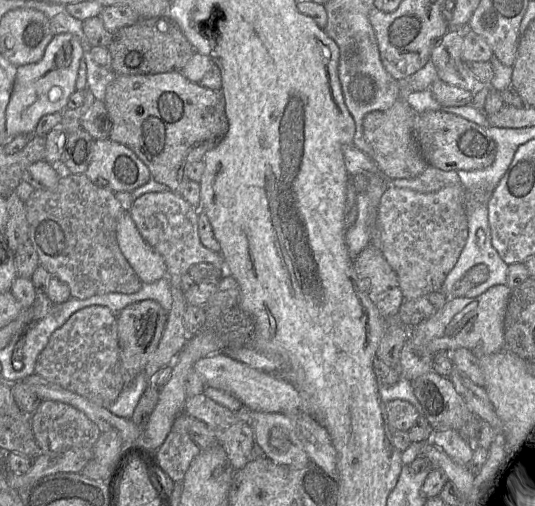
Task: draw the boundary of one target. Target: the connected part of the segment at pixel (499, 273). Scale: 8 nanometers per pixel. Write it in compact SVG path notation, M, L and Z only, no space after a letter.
M467 189L464 190L464 206L468 219L468 237L457 263L448 273L441 287L440 291L447 297L447 300L453 299L451 298L451 293L454 290L455 284L460 281L472 267L478 264L485 264L488 267L489 277L485 282L468 290L464 298L476 298L493 286L506 285L507 283L508 265L500 258L491 243L491 231L487 209L489 196L490 195L484 192L472 192Z

